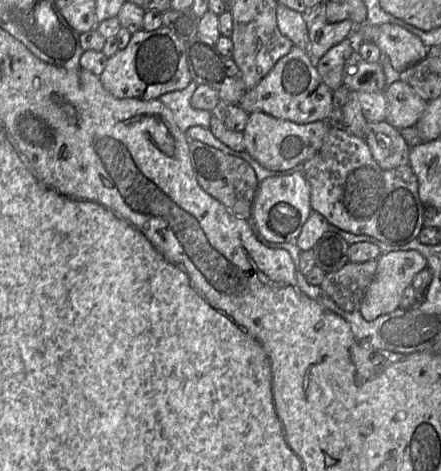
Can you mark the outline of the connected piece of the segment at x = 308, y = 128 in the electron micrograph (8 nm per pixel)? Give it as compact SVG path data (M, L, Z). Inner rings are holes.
M263 112L249 114L243 130L244 148L251 158L270 171L283 171L303 164L320 149L330 126L327 121L297 124Z

